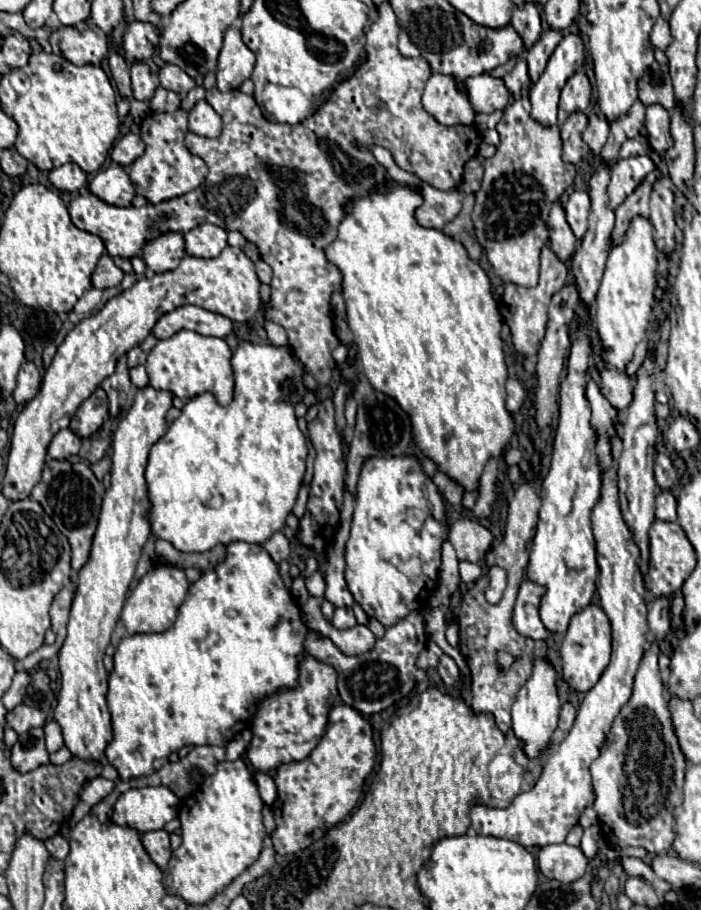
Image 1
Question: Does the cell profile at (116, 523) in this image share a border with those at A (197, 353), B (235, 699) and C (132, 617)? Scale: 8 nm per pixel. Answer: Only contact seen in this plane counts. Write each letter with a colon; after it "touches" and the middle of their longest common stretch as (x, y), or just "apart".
A: touches (162, 389)
B: touches (109, 714)
C: touches (123, 605)

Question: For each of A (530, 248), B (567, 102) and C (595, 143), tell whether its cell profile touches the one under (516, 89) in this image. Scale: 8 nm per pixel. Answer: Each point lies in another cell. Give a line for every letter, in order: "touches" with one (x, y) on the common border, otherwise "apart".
A: touches (519, 97)
B: apart
C: apart

